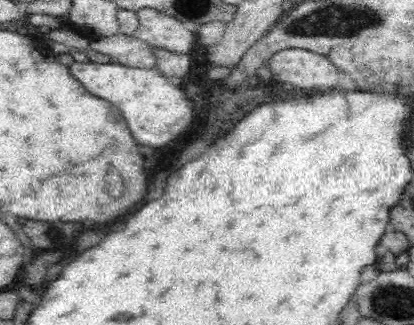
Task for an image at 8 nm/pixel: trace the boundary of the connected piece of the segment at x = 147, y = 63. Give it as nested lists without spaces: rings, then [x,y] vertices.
[[[121,33],[89,41],[88,46],[95,52],[107,55],[113,64],[149,70],[157,68],[152,46],[134,38],[133,35]]]

